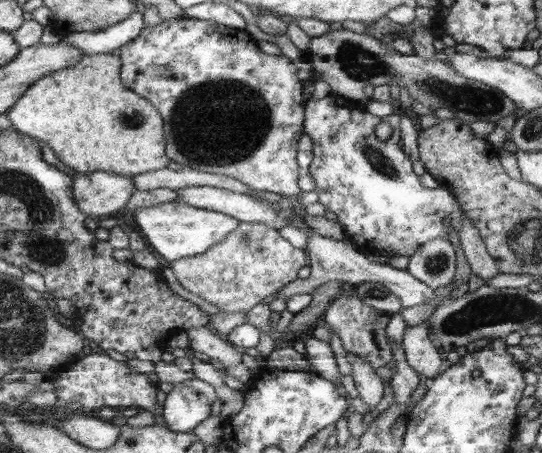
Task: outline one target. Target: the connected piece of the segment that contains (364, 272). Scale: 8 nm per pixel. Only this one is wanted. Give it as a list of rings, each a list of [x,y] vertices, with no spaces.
[[[306,227],[310,239],[306,243],[306,251],[309,255],[310,275],[304,281],[296,281],[280,289],[275,298],[291,298],[293,295],[301,293],[312,293],[316,288],[331,281],[341,281],[359,286],[369,282],[380,283],[391,292],[396,294],[403,303],[403,307],[420,305],[432,298],[436,298],[436,291],[423,281],[416,279],[407,269],[397,269],[392,265],[381,264],[376,261],[372,263],[371,258],[366,252],[360,250],[352,241],[346,238],[342,240],[323,237],[311,227]]]

